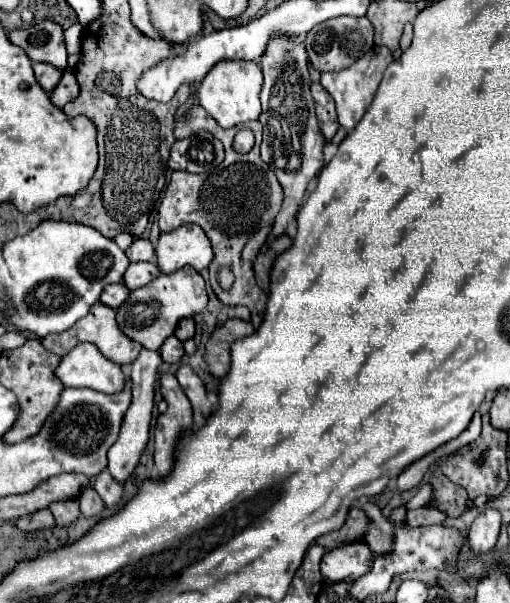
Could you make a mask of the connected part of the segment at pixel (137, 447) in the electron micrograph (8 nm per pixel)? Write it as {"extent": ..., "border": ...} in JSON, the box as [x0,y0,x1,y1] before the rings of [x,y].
{"extent":[109,350,163,482],"border":[[[141,350],[139,356],[137,356],[137,360],[133,362],[133,368],[131,368],[133,402],[131,402],[125,418],[123,418],[119,440],[109,450],[109,472],[119,482],[125,482],[133,474],[133,470],[139,464],[139,458],[143,454],[143,448],[147,446],[151,412],[153,412],[153,388],[155,388],[155,382],[159,378],[159,366],[161,366],[161,362],[163,360],[159,360],[159,352],[153,352],[153,350]]]}

